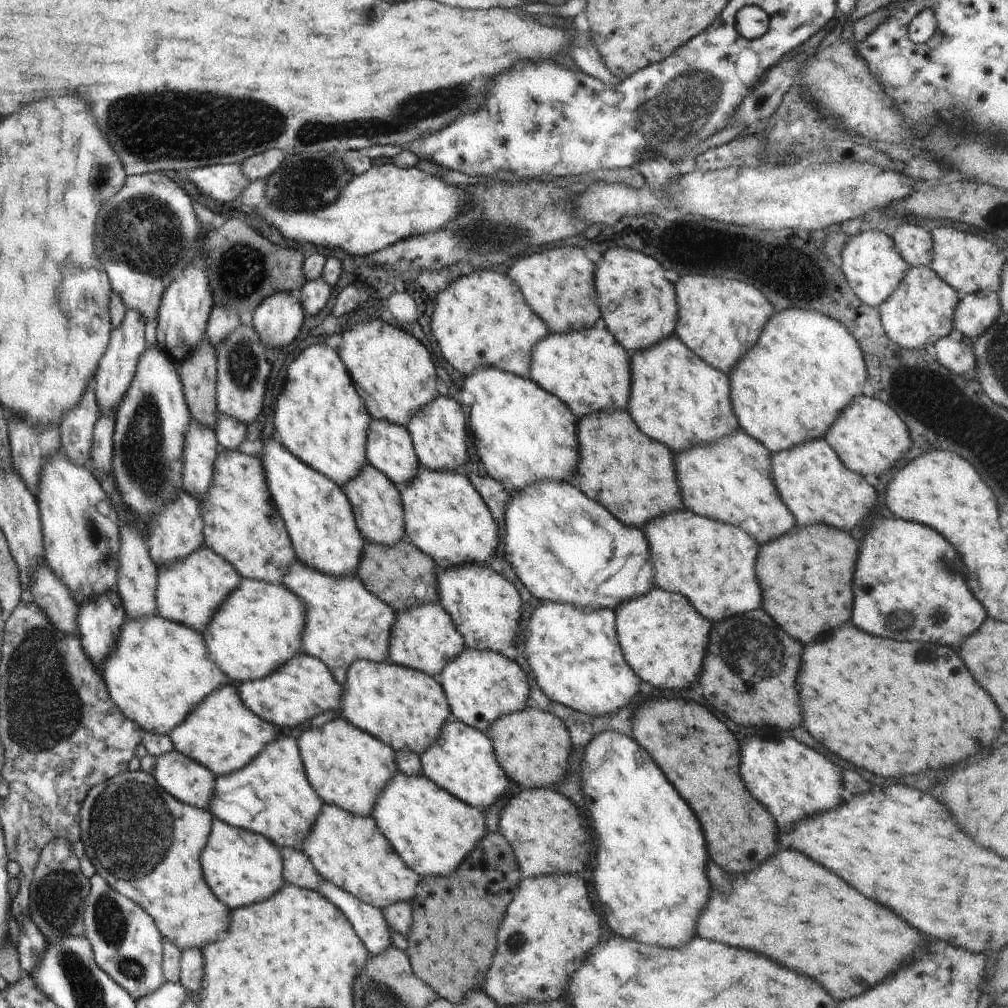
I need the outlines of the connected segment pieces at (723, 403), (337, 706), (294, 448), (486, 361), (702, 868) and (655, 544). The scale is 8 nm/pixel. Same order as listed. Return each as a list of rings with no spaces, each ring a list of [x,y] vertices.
[[[674,334],[650,348],[630,354],[631,393],[627,411],[646,436],[664,443],[677,454],[690,446],[713,445],[742,430],[731,401],[731,380],[726,373],[707,365]]]
[[[304,652],[296,655],[285,665],[278,667],[270,676],[239,683],[236,685],[236,689],[242,702],[256,716],[269,723],[275,723],[276,726],[282,726],[285,730],[294,728],[294,726],[300,726],[300,724],[312,720],[312,718],[322,714],[322,712],[338,713],[338,717],[346,719],[341,710],[341,698],[343,695],[341,684],[336,682],[334,675],[321,660],[311,657]]]
[[[314,342],[289,365],[287,382],[276,404],[275,430],[280,434],[281,444],[286,450],[316,472],[333,480],[340,488],[354,480],[361,468],[368,464],[365,453],[366,433],[371,419],[339,354],[325,343]]]
[[[472,272],[439,292],[432,313],[432,332],[442,356],[464,376],[484,367],[496,367],[531,378],[535,346],[549,334],[544,321],[532,312],[517,284],[498,272]]]
[[[598,732],[585,748],[581,767],[584,804],[590,810],[590,819],[600,840],[594,884],[610,928],[624,939],[671,949],[683,947],[696,936],[698,918],[710,900],[710,882],[706,876],[710,858],[698,818],[649,753],[626,735]]]
[[[684,508],[650,519],[642,531],[649,542],[654,586],[684,595],[705,619],[719,623],[762,606],[754,574],[760,548],[741,528]]]

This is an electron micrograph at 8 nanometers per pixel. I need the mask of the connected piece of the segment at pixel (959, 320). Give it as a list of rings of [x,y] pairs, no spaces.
[[[997,292],[967,294],[959,299],[954,311],[953,328],[960,330],[963,336],[974,339],[986,332],[1003,312]]]

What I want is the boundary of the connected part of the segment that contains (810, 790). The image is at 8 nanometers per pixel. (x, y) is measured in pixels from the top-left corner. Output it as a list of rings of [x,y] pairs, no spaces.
[[[788,734],[780,740],[761,740],[752,736],[752,740],[742,744],[742,756],[742,760],[750,762],[750,766],[740,766],[740,776],[746,788],[766,806],[782,832],[788,832],[807,817],[838,808],[842,802],[843,776],[840,776],[838,766],[824,754]]]

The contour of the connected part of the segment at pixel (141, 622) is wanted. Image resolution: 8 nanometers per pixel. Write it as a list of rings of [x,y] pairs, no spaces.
[[[160,615],[147,619],[126,619],[115,649],[100,668],[103,668],[101,672],[111,699],[124,712],[124,716],[140,725],[144,732],[159,735],[169,736],[172,729],[179,727],[209,694],[224,685],[234,684],[234,681],[209,657],[202,633]]]

